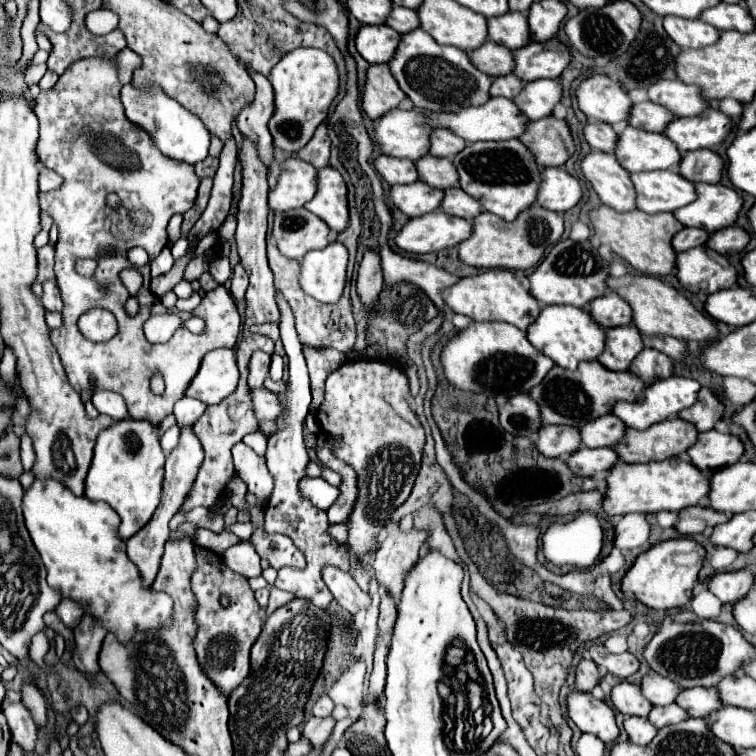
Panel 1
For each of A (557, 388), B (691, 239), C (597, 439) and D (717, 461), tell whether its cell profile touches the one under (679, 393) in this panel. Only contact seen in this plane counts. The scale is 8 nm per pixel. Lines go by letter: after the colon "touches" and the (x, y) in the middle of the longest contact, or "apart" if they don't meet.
A: touches (630, 401)
B: apart
C: touches (619, 419)
D: apart

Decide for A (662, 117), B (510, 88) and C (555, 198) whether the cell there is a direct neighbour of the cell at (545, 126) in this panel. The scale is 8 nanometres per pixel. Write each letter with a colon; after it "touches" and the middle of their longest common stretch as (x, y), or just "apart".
A: apart
B: apart
C: touches (551, 166)

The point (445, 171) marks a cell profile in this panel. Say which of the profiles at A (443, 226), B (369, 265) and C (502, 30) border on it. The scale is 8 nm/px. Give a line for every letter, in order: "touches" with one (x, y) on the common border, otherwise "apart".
A: apart
B: apart
C: apart

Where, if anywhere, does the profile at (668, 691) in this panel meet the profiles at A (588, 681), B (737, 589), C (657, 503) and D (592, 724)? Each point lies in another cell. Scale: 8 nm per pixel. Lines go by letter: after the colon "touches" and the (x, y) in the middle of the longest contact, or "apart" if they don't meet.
A: apart
B: apart
C: apart
D: apart

